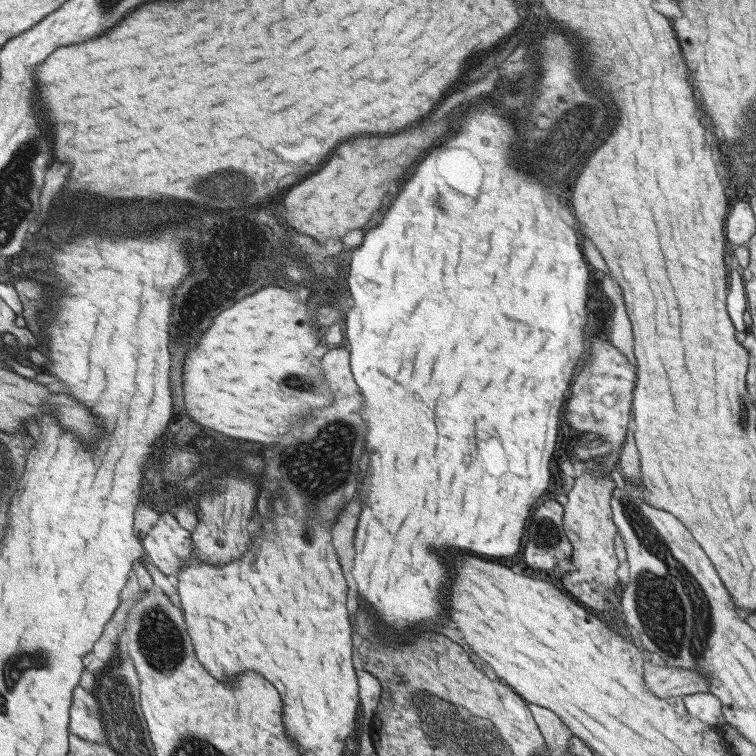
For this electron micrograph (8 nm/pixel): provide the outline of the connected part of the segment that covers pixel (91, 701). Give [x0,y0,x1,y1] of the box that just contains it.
[70,686,105,742]

